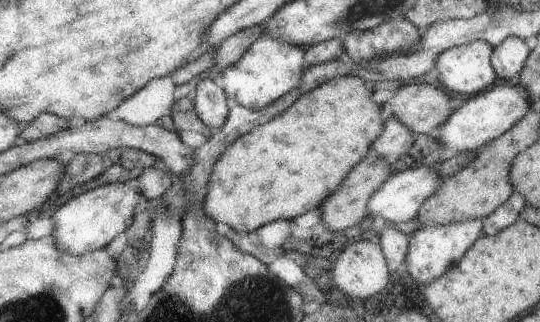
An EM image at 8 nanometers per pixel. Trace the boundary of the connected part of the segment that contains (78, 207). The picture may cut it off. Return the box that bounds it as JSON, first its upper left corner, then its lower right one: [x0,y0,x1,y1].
[52,182,142,255]

